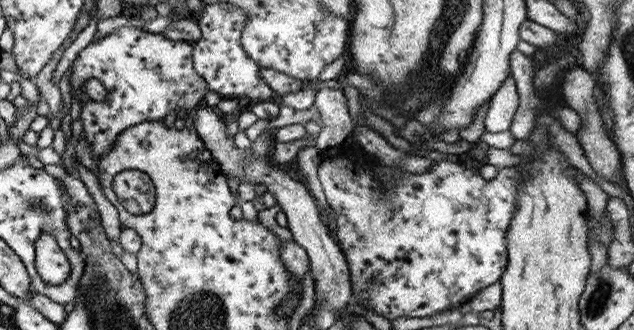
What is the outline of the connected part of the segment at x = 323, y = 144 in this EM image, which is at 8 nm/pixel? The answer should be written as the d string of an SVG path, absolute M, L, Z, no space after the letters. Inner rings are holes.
M321 88L315 95L314 105L323 125L314 129L314 147L321 152L340 145L352 134L354 122L348 115L346 101L339 89Z

